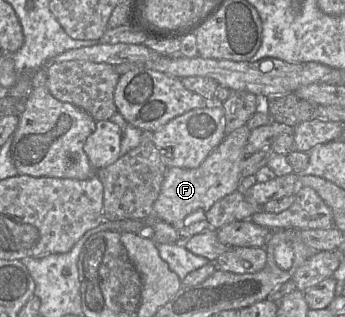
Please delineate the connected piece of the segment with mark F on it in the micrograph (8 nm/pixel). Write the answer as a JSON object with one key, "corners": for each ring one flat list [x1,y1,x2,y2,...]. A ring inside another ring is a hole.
{"corners":[[246,124,232,133,226,135,224,140,208,155,202,164,194,169,179,167,167,168,164,180,161,185,158,198,153,205,153,217,164,221,174,227,184,225,184,220,198,210,206,212,217,201,238,190,241,181,240,166,246,158,245,146,250,136,251,130]]}

